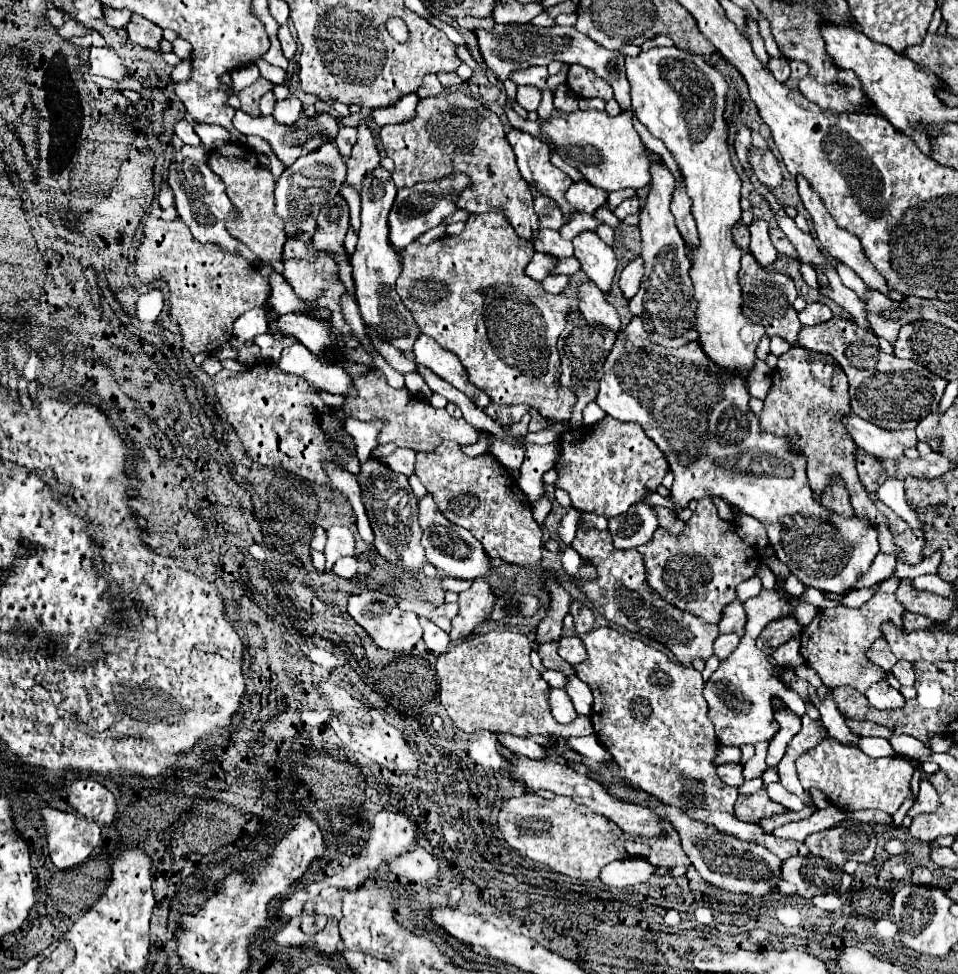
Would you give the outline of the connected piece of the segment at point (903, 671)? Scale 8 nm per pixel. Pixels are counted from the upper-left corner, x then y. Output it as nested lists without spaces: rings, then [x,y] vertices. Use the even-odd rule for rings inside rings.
[[[898,660],[896,666],[892,668],[892,674],[898,678],[898,682],[902,686],[914,686],[914,666],[912,666],[912,662]]]

